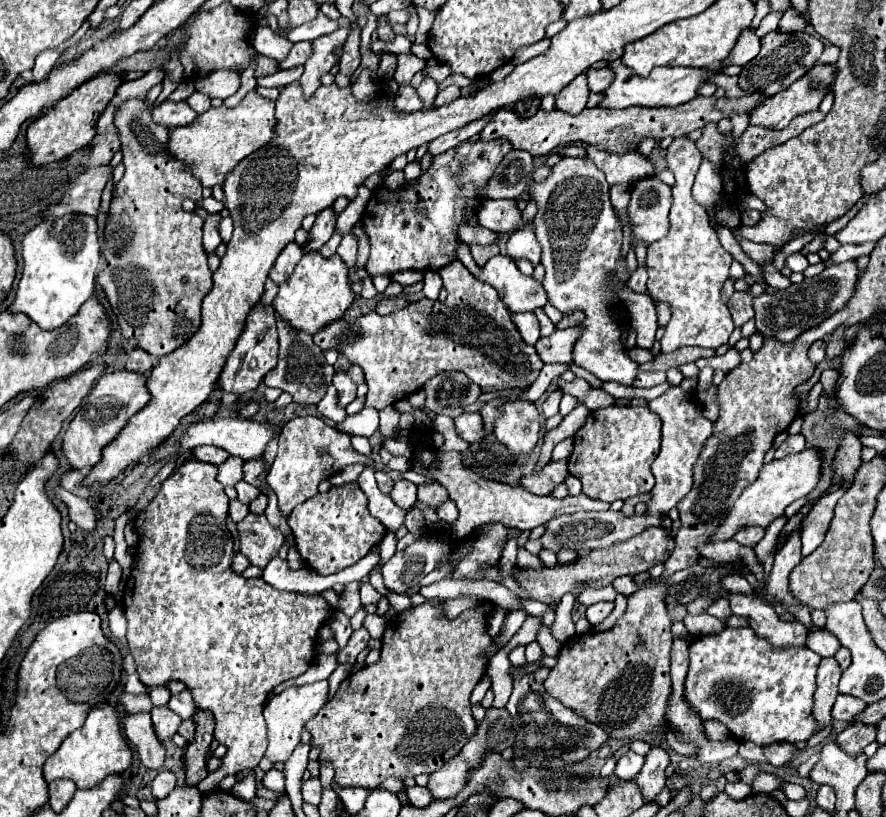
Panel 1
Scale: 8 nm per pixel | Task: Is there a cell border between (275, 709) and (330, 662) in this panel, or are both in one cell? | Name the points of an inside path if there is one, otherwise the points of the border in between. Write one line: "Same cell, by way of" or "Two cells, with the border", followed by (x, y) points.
Two cells, with the border (268, 700), (284, 692), (286, 688), (292, 688), (292, 686), (304, 685), (307, 683), (314, 683), (320, 680), (328, 679)

